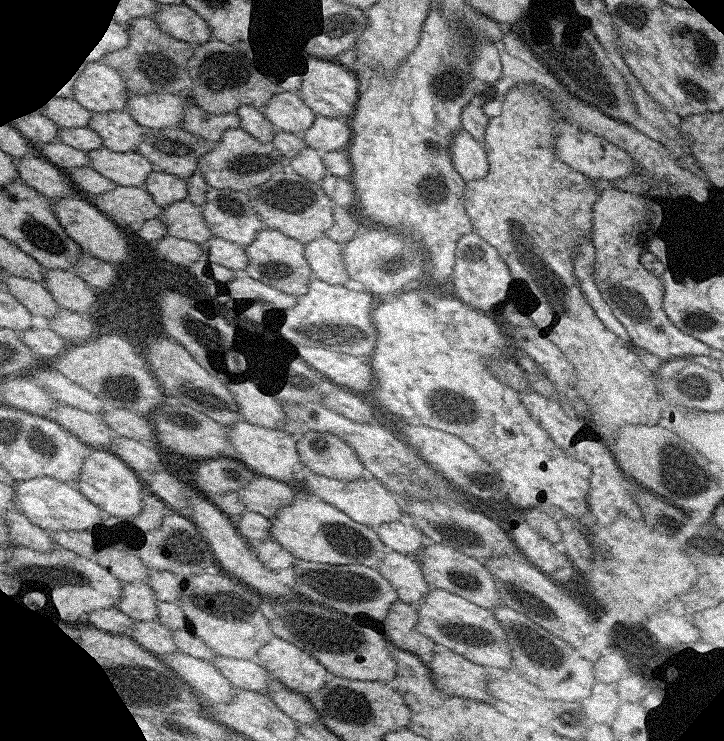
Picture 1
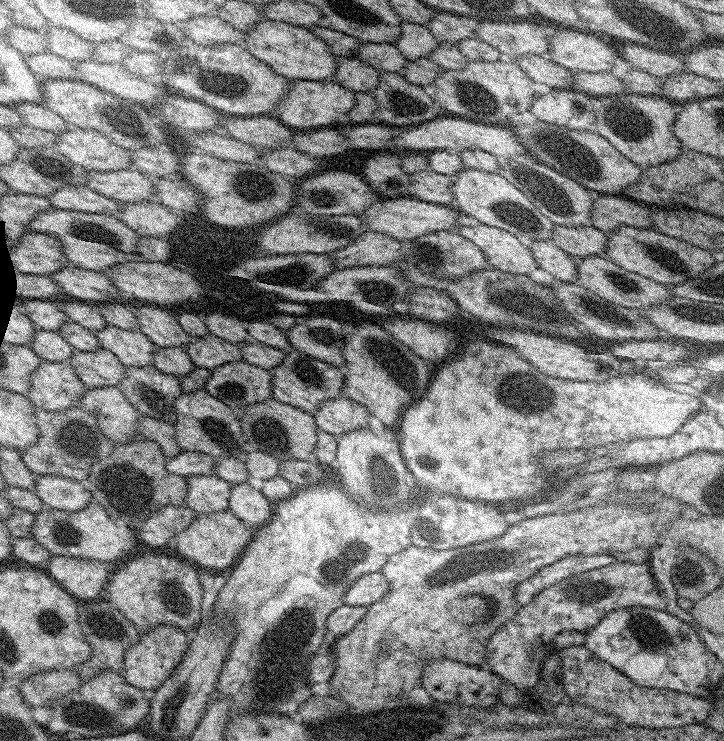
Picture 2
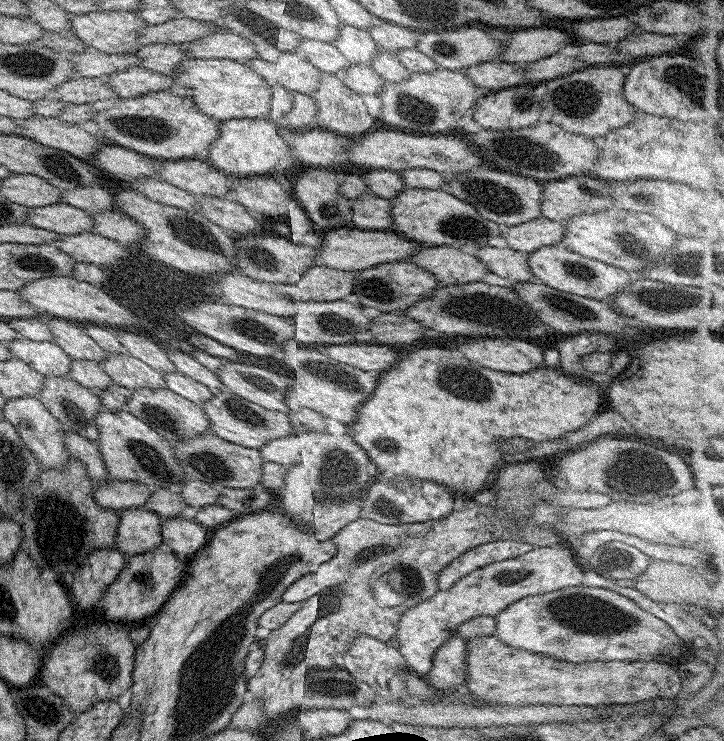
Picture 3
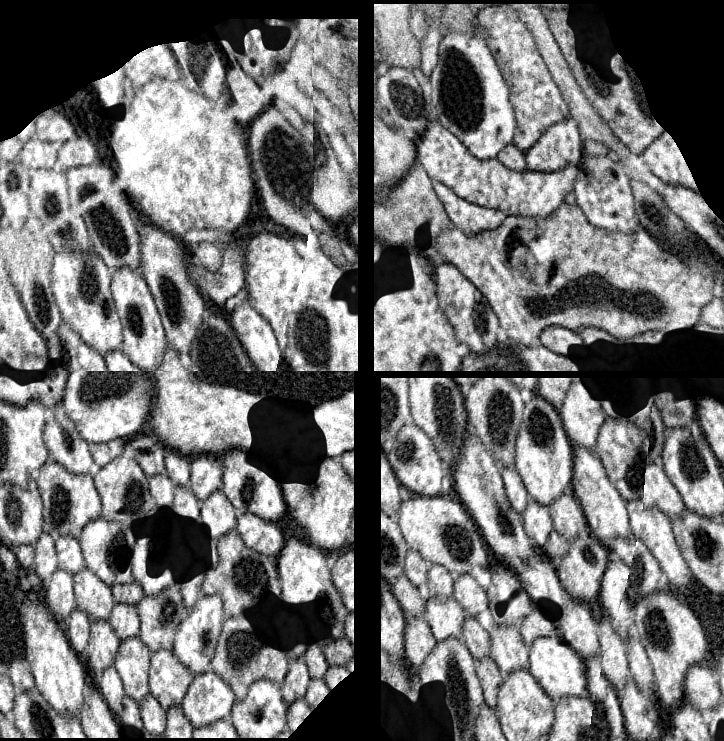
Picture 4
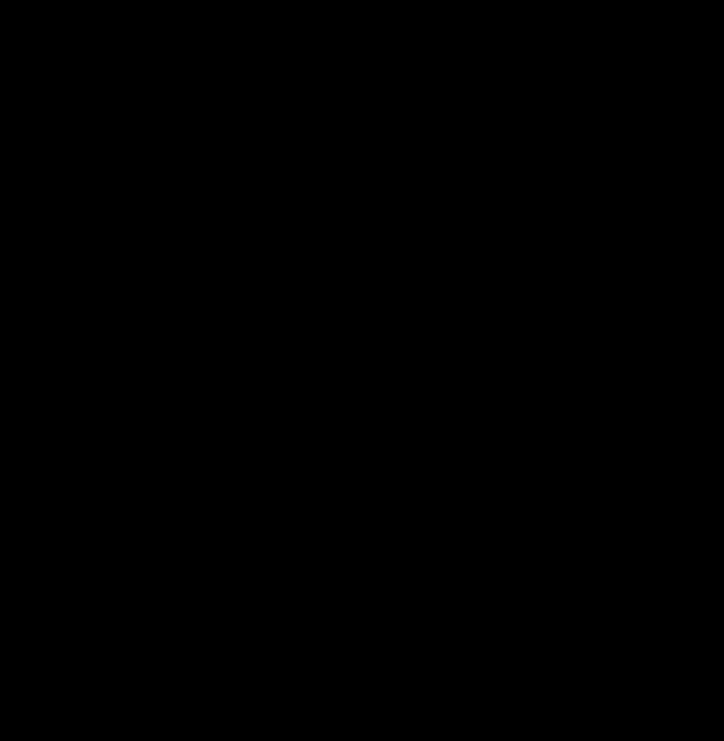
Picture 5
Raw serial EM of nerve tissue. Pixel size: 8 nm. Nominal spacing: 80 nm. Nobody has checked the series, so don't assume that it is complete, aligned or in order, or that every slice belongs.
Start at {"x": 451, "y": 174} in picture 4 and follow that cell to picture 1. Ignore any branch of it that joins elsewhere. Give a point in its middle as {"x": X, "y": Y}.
{"x": 621, "y": 220}

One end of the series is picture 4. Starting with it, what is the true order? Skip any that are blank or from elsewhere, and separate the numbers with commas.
4, 3, 2, 1

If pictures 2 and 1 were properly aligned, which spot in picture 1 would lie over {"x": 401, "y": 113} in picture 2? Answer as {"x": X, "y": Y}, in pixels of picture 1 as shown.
{"x": 185, "y": 539}

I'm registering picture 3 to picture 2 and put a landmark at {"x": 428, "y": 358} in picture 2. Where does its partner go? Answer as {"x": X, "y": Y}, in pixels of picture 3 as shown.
{"x": 368, "y": 369}

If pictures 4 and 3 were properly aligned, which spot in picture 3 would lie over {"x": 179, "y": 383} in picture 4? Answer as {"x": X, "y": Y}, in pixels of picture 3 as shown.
{"x": 279, "y": 558}

